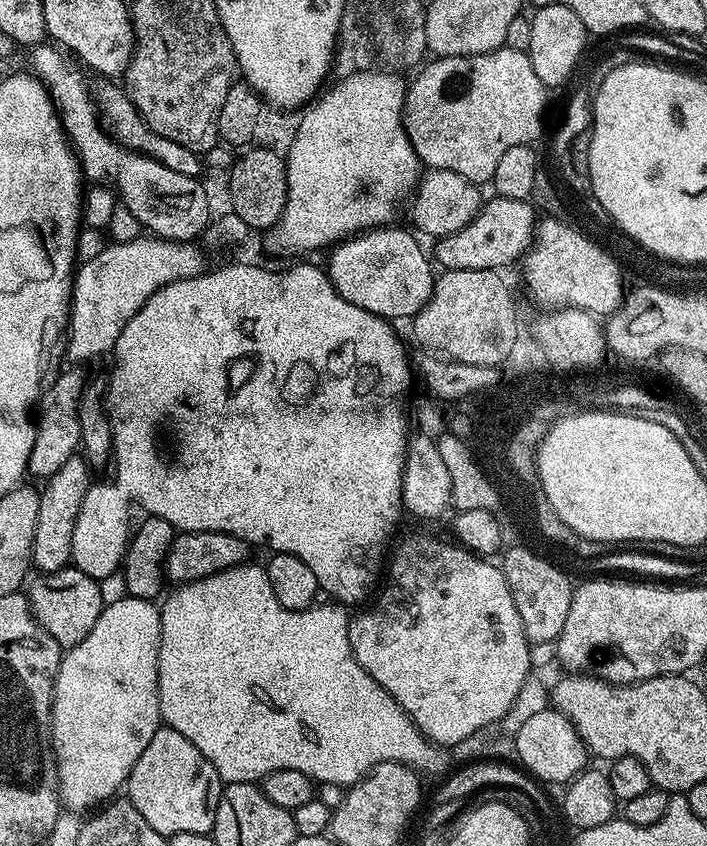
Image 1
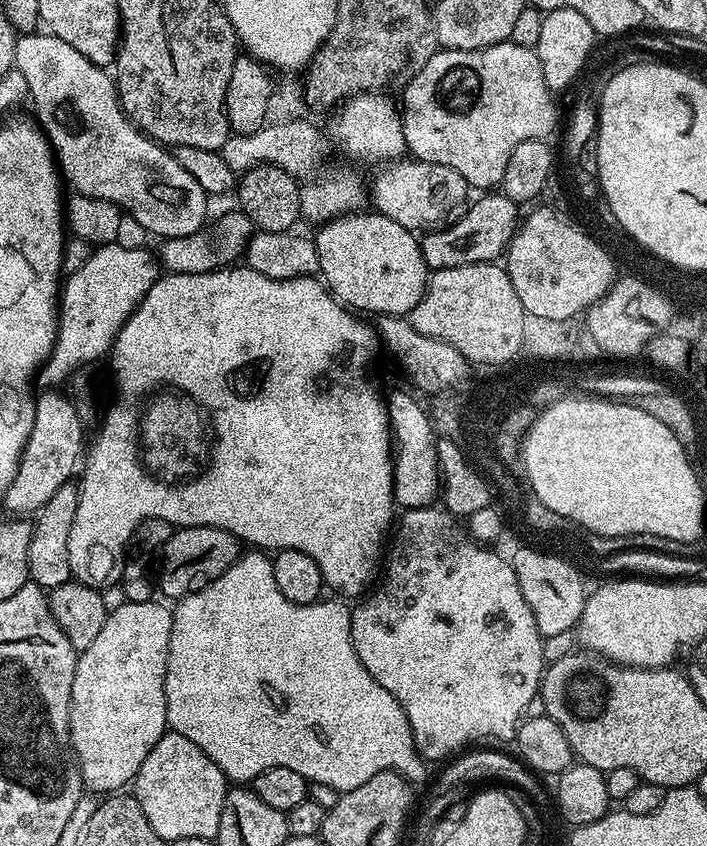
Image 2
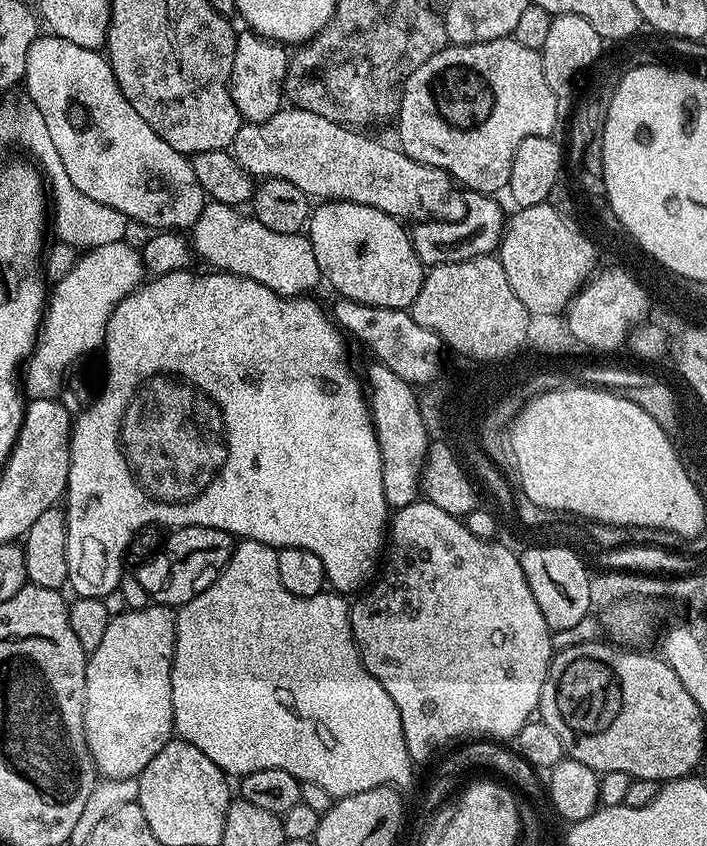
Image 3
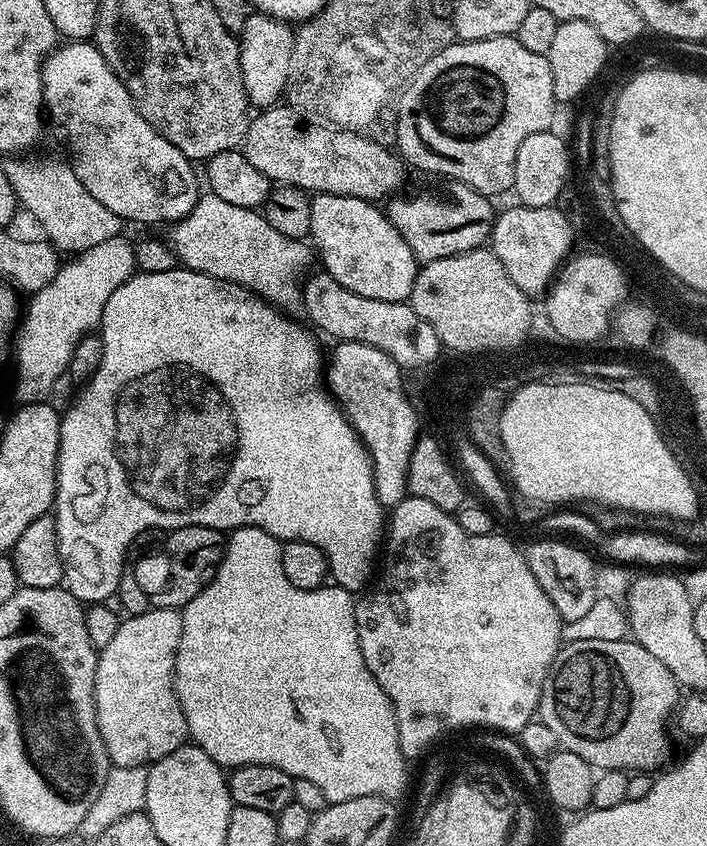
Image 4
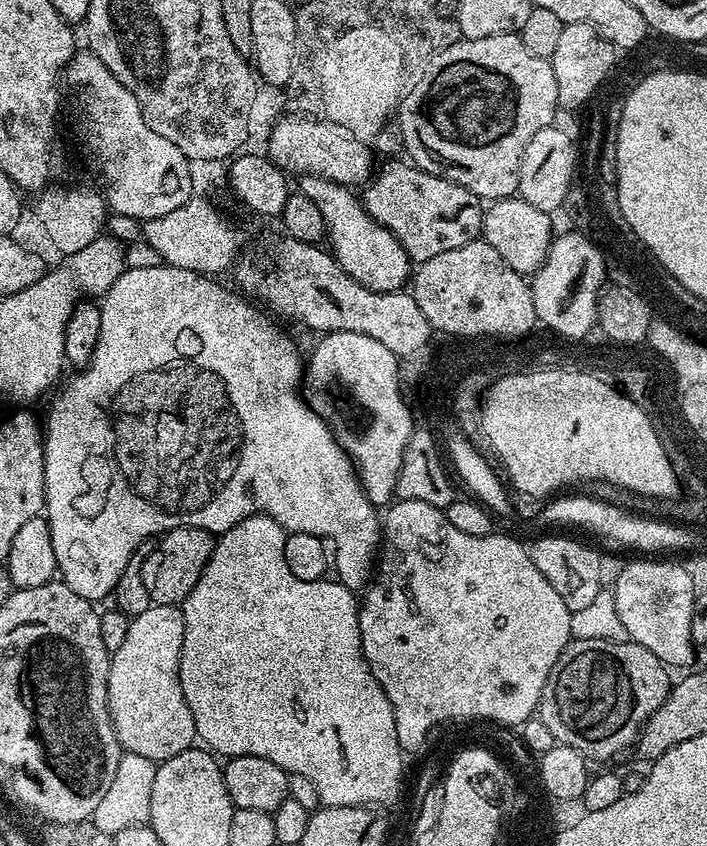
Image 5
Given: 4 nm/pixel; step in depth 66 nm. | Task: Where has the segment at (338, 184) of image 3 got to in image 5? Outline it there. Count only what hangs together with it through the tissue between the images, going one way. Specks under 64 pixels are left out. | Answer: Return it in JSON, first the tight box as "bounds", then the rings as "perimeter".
{"bounds":[266,114,374,186],"perimeter":[[[300,114],[280,116],[268,136],[266,155],[273,164],[284,169],[285,173],[320,176],[323,180],[349,186],[363,186],[374,175],[374,152],[367,145],[347,135],[344,129],[336,124],[305,118]]]}

